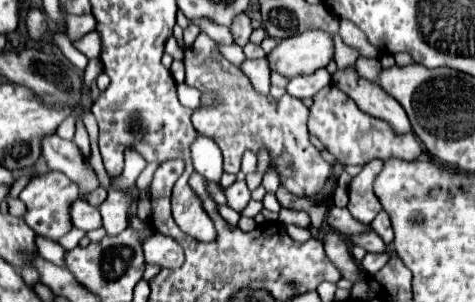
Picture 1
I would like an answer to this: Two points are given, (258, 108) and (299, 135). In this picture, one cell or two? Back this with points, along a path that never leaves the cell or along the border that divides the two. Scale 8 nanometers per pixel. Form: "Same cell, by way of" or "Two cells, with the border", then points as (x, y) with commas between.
Same cell, by way of (292, 126)

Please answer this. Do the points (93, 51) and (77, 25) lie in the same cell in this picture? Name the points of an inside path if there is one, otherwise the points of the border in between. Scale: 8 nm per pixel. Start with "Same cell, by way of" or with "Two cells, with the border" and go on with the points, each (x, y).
Two cells, with the border (72, 41), (78, 40), (79, 38), (86, 36), (89, 32), (96, 31)

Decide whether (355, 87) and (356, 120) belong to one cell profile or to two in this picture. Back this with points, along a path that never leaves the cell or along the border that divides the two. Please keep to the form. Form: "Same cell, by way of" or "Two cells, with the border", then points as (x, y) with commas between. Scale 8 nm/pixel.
Two cells, with the border (332, 83), (345, 92), (357, 104), (359, 110), (366, 112), (373, 118), (384, 120), (384, 123), (387, 123), (394, 133)

